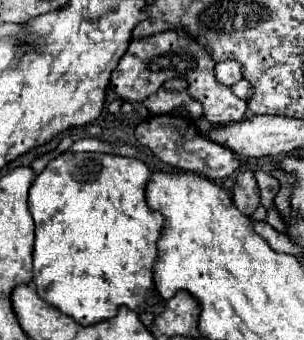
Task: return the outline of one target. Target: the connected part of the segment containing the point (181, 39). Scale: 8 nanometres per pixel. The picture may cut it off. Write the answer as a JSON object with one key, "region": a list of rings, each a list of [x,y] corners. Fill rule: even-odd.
{"region":[[[165,30],[145,38],[133,38],[125,56],[121,58],[119,66],[111,74],[111,90],[127,102],[143,102],[151,94],[155,94],[163,82],[183,78],[187,80],[189,88],[187,94],[193,100],[203,104],[203,114],[211,124],[231,124],[241,122],[247,110],[247,102],[237,98],[229,86],[223,86],[215,78],[215,62],[207,54],[207,50],[197,44],[185,30]],[[145,44],[153,44],[153,52],[145,52]]]}

